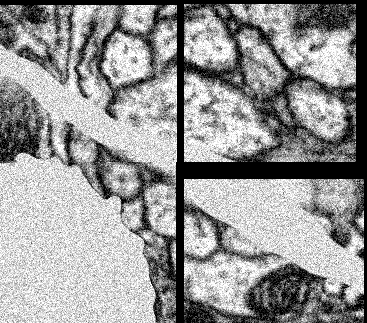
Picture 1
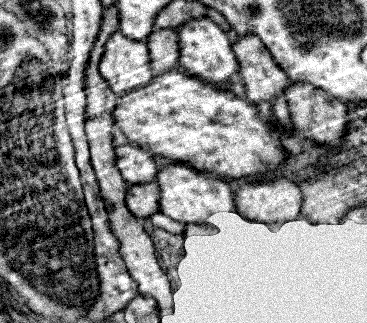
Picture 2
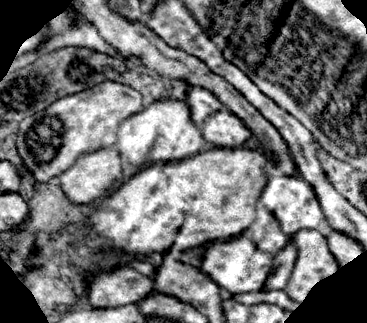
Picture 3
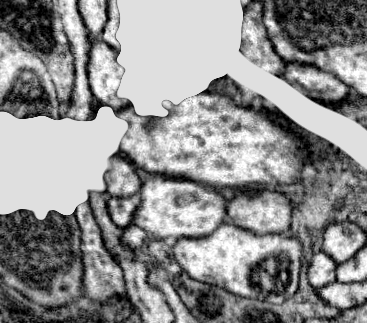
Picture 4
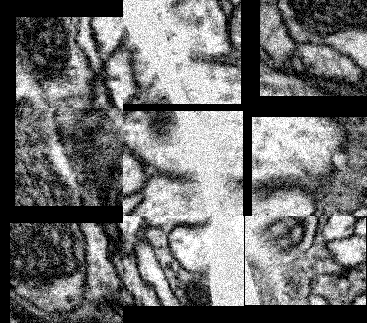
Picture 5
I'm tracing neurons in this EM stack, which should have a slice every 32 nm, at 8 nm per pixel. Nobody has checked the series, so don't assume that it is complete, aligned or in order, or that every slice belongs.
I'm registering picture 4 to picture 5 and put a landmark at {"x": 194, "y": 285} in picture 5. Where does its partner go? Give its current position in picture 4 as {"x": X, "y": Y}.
{"x": 206, "y": 296}

